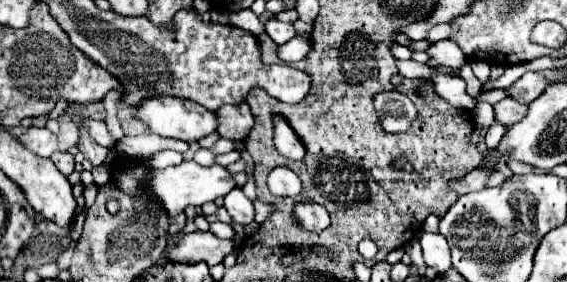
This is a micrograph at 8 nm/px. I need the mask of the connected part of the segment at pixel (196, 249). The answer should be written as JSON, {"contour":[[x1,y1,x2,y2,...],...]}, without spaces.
{"contour":[[191,232,185,234,181,242,171,248,169,256,173,262,181,264,205,262,207,266,215,266,223,262,223,258,231,252,233,252,231,240,221,240,213,232]]}

